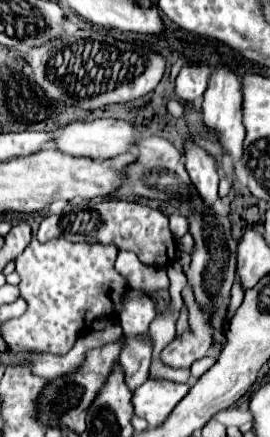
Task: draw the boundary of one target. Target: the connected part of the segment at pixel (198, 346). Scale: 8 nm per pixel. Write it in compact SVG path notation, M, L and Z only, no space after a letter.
M185 287L183 291L183 299L189 307L189 323L191 323L191 333L185 333L177 339L173 339L161 353L163 363L171 365L171 367L191 367L193 361L205 357L209 353L209 349L213 347L211 337L211 325L209 325L209 317L197 307L195 297L191 287Z

